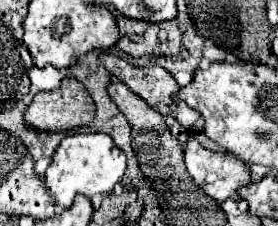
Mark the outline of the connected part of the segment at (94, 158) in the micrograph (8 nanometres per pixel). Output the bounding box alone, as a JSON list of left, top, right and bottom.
[45,134,127,208]

